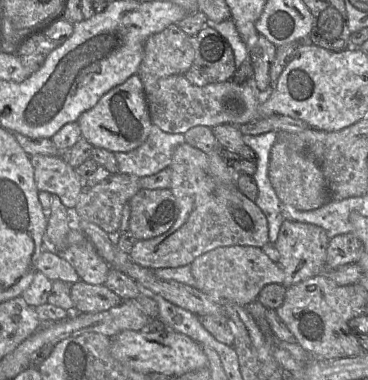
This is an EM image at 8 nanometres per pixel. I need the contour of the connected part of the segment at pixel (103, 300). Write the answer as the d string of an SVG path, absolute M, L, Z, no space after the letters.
M83 281L73 283L70 296L76 313L98 313L122 303L122 299L103 285L91 285Z

